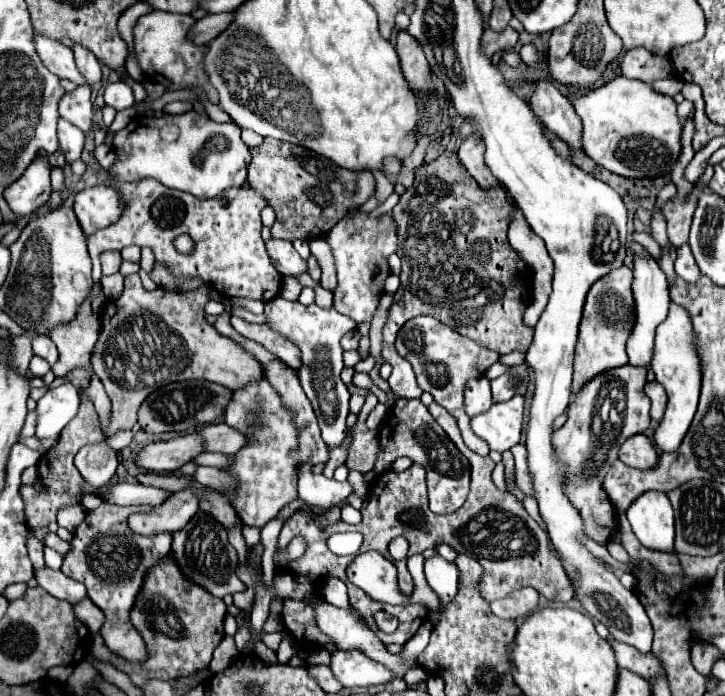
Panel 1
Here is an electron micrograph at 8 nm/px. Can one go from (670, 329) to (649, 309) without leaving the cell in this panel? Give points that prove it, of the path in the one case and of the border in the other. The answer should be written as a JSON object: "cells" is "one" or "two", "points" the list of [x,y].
{"cells":"two","points":[[651,366],[651,362],[654,356],[656,329],[658,328],[658,325],[661,325],[666,320],[666,317],[668,316],[670,310],[671,302]]}

